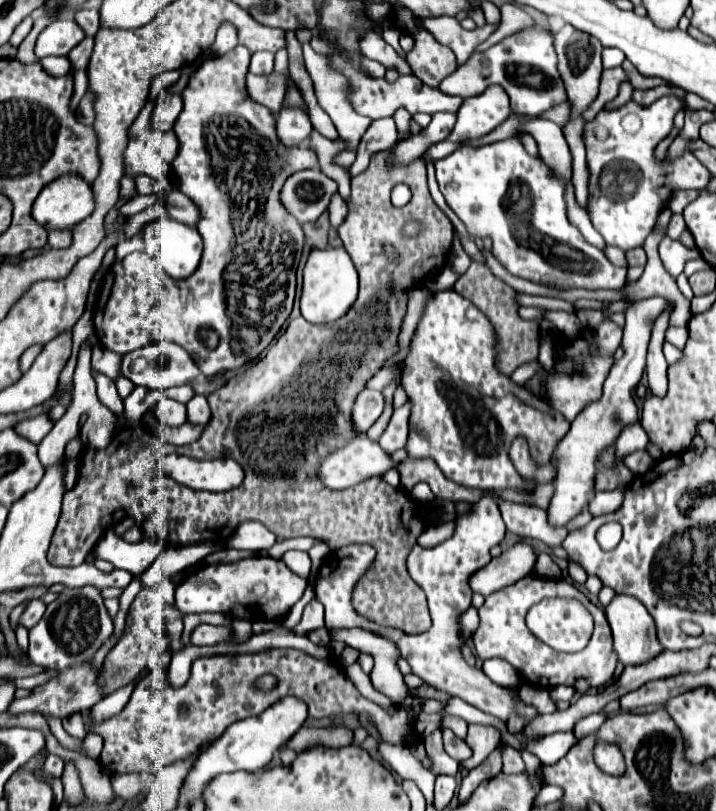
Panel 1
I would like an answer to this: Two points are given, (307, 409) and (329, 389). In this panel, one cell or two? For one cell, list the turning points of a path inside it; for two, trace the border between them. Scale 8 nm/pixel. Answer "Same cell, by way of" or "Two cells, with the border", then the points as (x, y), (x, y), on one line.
Same cell, by way of (326, 405)

